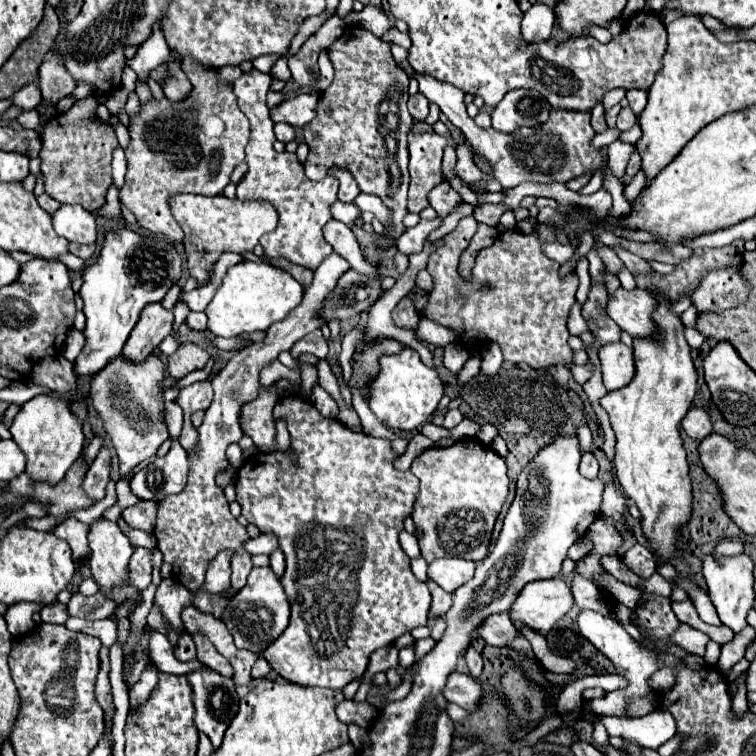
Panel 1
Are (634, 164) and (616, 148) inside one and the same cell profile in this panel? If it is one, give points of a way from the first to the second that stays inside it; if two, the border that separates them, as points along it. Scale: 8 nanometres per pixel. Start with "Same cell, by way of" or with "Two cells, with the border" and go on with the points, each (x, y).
Two cells, with the border (620, 179), (622, 178), (622, 175), (625, 173), (626, 165), (629, 163), (630, 157), (633, 155), (633, 152), (635, 150)

